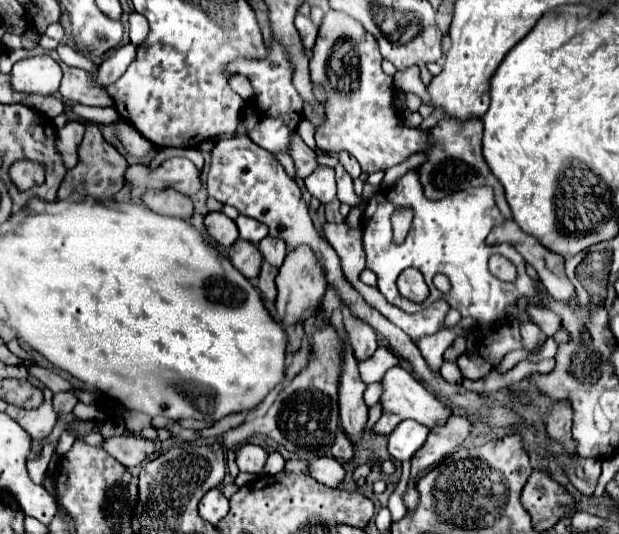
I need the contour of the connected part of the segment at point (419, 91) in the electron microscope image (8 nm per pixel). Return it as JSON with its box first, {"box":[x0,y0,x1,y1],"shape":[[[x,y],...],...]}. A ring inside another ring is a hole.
{"box":[393,65,434,108],"shape":[[[416,65],[409,67],[404,71],[397,71],[393,81],[394,87],[396,87],[397,90],[405,93],[411,92],[417,95],[423,104],[427,104],[434,108],[430,101],[426,86],[422,83],[420,78],[420,70]]]}

